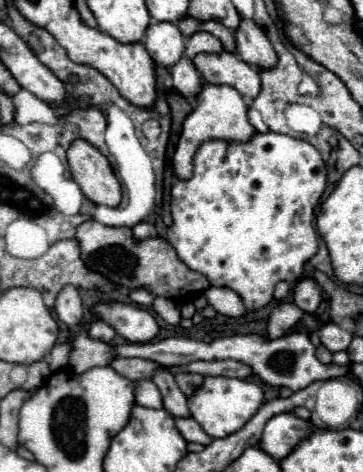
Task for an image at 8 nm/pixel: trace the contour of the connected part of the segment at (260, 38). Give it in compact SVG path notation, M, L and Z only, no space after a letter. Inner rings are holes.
M240 16L240 24L234 30L236 36L236 54L258 68L272 68L276 66L276 52L266 38L264 30L256 26L254 20Z

